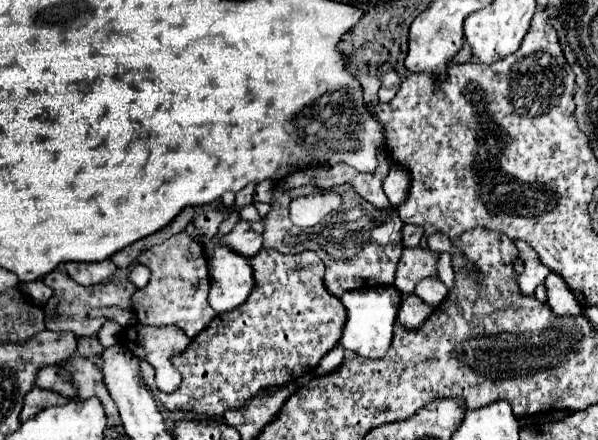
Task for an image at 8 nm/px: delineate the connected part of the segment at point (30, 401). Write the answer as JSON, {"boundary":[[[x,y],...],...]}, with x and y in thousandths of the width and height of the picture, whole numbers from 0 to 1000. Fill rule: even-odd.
{"boundary":[[[57,882],[43,895],[40,905],[40,932],[33,941],[33,959],[43,959],[47,950],[60,945],[67,932],[84,927],[84,923],[100,923],[100,918],[114,918],[120,905],[107,905],[104,895],[84,891],[84,886],[70,886],[70,882]]]}

